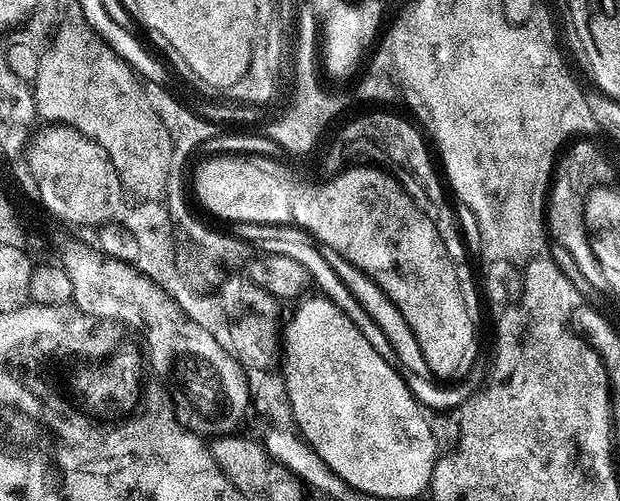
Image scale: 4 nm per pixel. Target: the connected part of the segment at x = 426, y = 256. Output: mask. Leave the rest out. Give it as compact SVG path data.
M215 154L200 172L200 193L213 210L229 217L231 224L293 224L317 240L323 248L331 247L340 258L347 259L356 270L363 271L390 298L391 305L402 314L407 329L414 334L414 343L422 354L426 371L434 367L437 375L466 372L466 359L472 357L470 319L466 319L462 299L458 299L458 289L462 283L454 272L454 263L449 255L451 252L434 221L416 209L393 175L374 165L350 165L347 171L323 183L285 183L272 172L262 170L266 169L259 164L246 162L237 154Z

